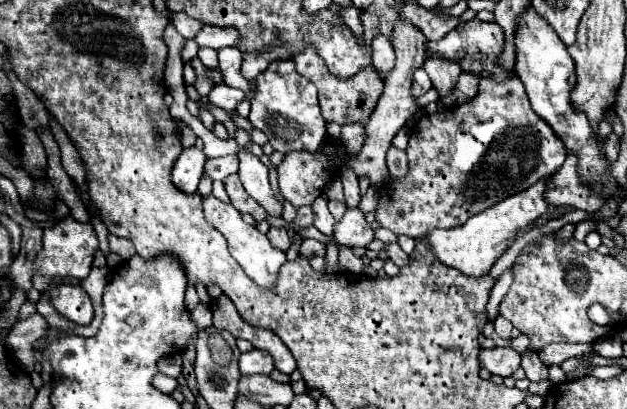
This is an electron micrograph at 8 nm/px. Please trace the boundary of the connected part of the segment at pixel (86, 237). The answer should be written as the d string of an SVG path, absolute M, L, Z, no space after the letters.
M65 217L61 223L47 227L43 233L43 249L37 253L33 273L45 277L75 277L85 279L91 271L91 263L97 251L97 237L89 223L79 223L73 217Z

